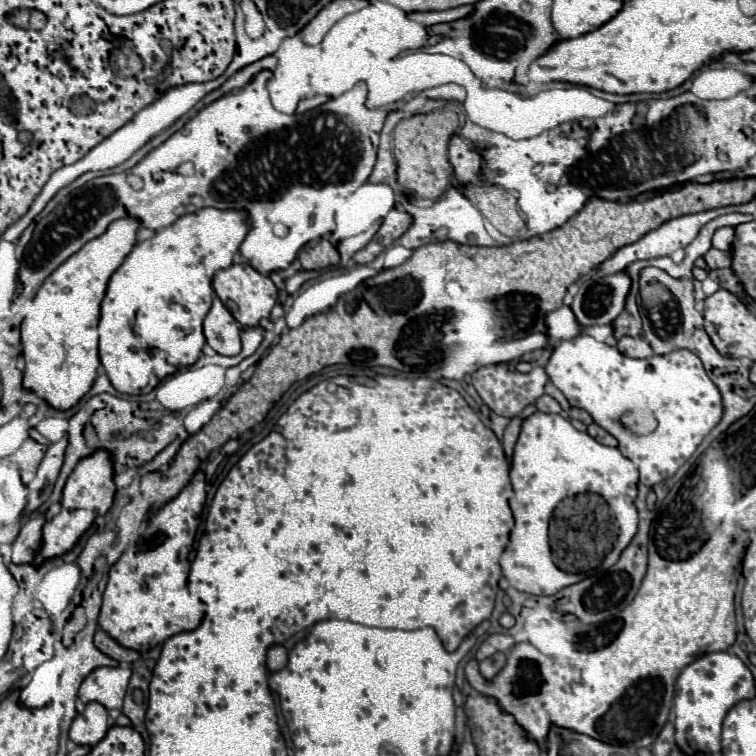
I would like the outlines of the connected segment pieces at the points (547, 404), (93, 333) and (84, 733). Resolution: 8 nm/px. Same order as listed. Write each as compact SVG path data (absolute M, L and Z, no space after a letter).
M543 395L539 397L539 401L535 401L535 407L537 411L543 411L543 413L557 413L557 415L565 415L565 411L559 407L559 403L549 397L549 395Z
M127 217L113 221L101 237L91 239L63 265L59 265L59 269L55 269L55 273L47 277L47 281L33 297L31 311L21 323L21 355L25 359L23 389L39 393L39 397L43 397L43 401L53 409L65 411L77 405L87 395L87 391L91 389L93 381L98 376L101 359L97 355L97 340L99 352L99 319L101 319L101 305L103 305L107 281L113 275L113 271L123 263L123 259L131 253L137 231L139 231L139 223L135 219Z
M89 703L87 709L75 717L69 739L77 745L97 745L109 729L109 715L107 709L99 703Z

